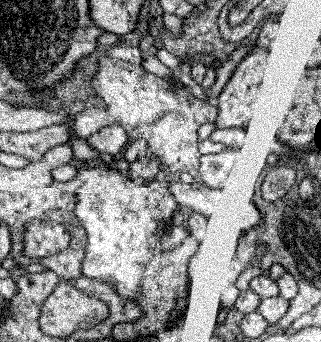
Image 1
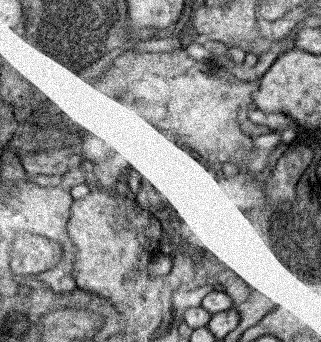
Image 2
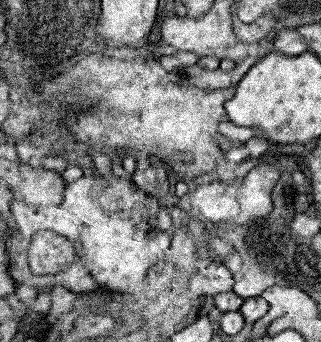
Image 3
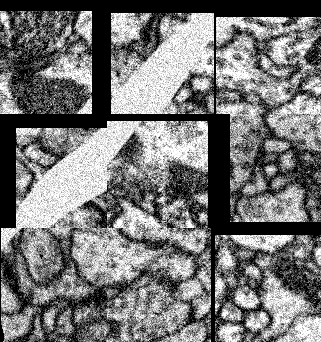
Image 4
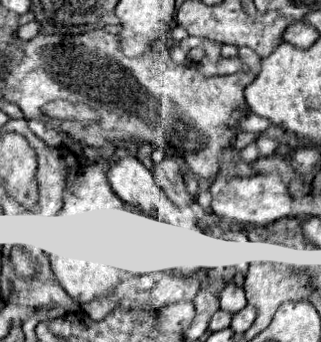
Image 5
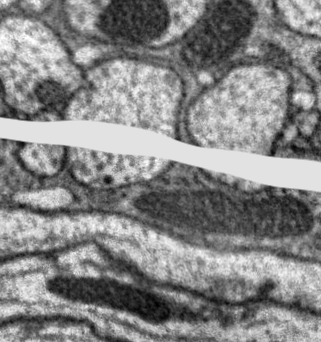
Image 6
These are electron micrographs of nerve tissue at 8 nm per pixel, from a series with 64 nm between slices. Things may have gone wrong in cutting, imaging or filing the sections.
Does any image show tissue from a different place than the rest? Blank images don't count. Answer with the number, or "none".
6

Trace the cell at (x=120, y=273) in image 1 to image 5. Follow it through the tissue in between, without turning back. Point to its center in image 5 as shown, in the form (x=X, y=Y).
(x=84, y=267)

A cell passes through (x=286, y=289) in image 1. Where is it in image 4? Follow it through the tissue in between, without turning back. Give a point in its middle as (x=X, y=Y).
(x=249, y=270)

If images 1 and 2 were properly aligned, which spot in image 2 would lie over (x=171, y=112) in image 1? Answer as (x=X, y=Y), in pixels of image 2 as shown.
(x=207, y=93)

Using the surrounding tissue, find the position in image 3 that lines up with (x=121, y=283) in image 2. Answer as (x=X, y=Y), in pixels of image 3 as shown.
(x=144, y=278)

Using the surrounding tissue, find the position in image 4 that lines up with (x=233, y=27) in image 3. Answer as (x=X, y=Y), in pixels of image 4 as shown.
(x=262, y=64)

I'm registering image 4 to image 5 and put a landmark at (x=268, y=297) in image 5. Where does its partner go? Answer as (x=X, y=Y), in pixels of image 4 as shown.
(x=285, y=305)

